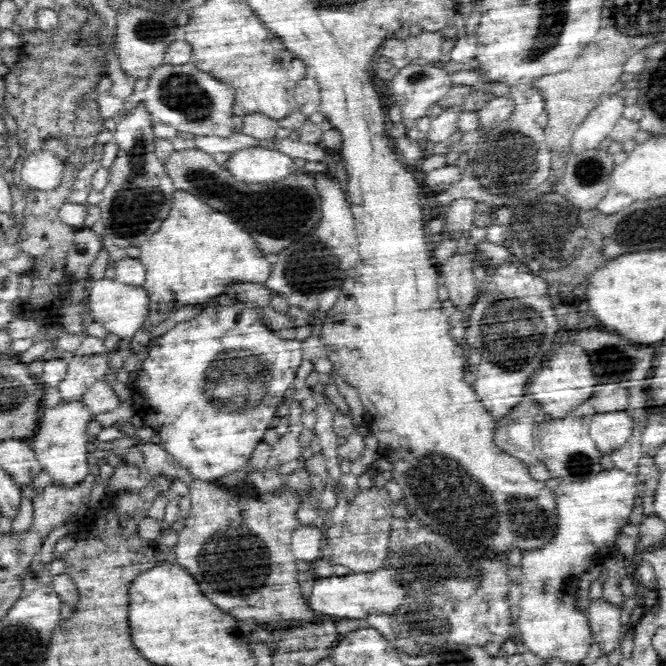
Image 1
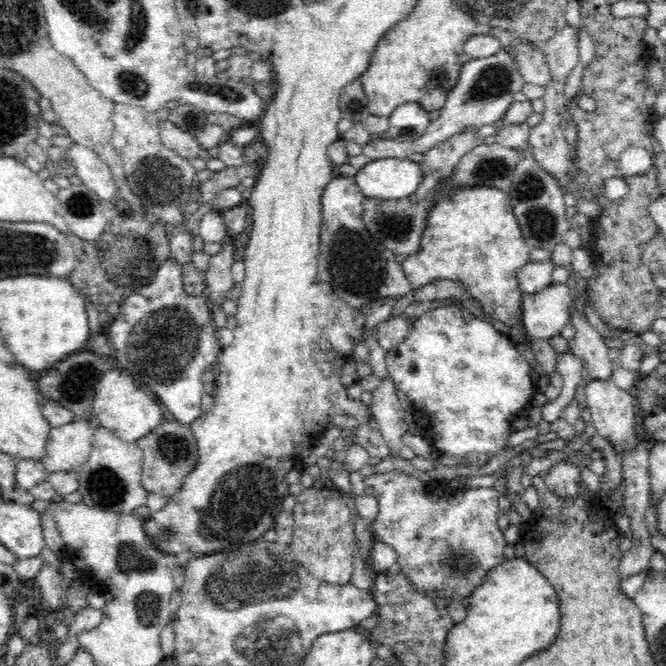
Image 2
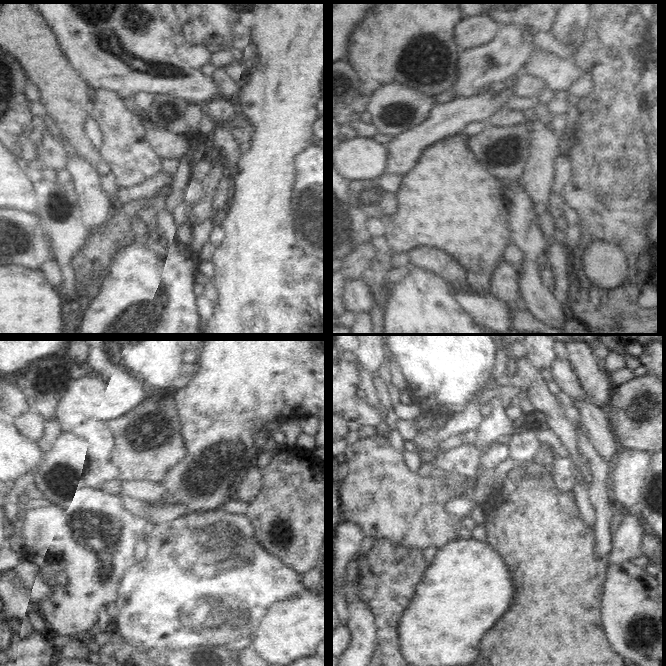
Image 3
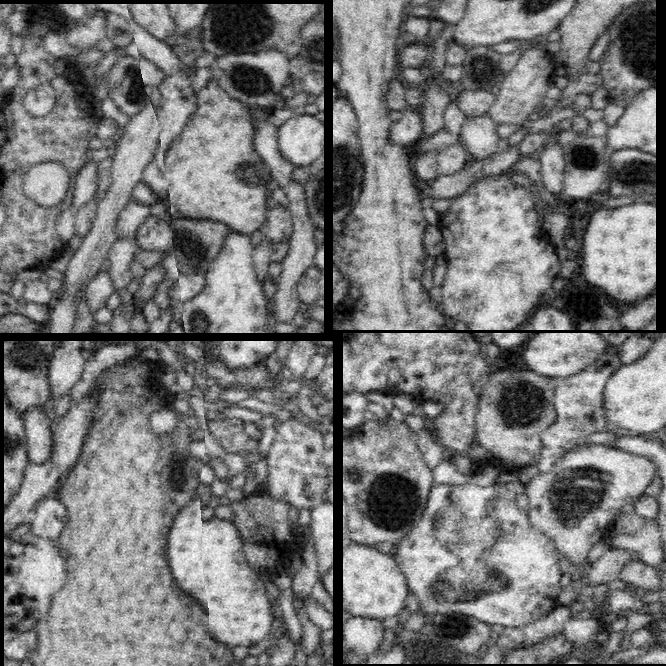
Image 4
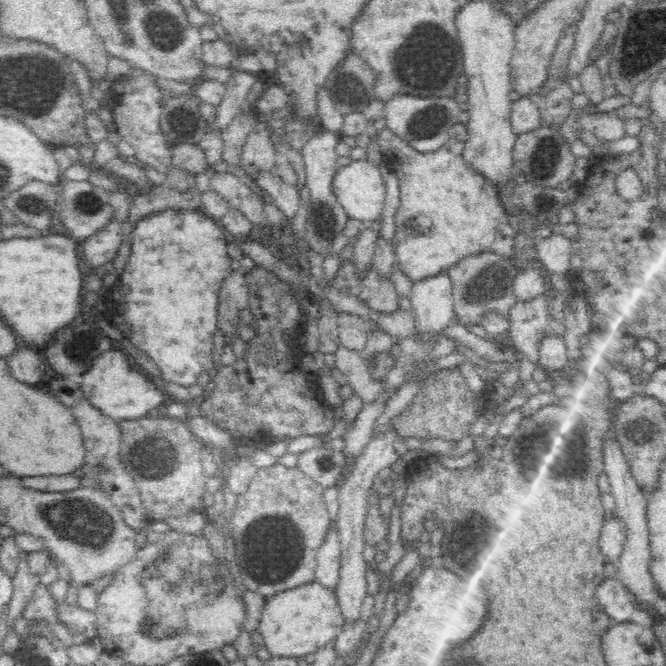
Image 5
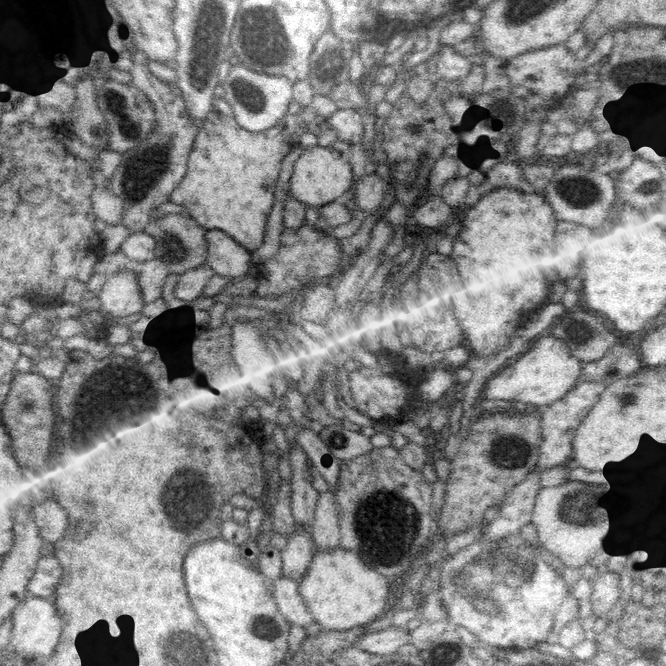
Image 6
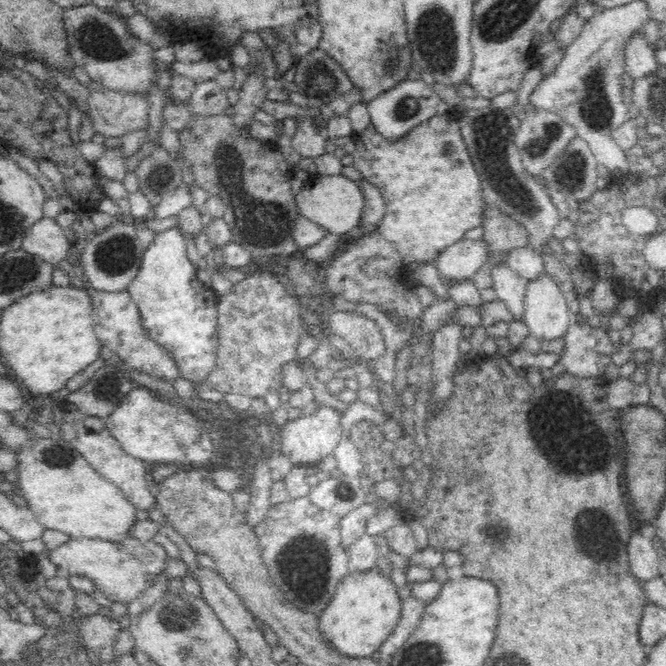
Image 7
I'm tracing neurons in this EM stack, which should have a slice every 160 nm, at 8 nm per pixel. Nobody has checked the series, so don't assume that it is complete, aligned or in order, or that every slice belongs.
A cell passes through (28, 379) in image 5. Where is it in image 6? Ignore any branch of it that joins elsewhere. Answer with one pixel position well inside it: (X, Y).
(662, 347)

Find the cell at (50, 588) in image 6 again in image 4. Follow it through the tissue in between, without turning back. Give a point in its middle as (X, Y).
(48, 520)

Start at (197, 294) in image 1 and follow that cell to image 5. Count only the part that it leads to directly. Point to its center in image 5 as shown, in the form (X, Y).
(447, 211)

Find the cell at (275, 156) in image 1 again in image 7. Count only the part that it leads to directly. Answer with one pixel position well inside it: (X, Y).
(336, 202)

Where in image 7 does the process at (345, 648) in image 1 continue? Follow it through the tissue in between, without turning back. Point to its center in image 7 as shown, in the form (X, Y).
(366, 608)

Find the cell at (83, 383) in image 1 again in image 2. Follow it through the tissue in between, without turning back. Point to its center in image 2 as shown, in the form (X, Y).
(589, 347)

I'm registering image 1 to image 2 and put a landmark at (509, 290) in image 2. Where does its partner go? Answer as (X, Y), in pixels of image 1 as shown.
(167, 287)

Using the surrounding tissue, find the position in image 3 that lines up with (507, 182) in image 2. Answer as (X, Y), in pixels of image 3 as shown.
(494, 175)

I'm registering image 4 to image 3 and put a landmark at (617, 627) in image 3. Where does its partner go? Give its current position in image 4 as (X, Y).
(46, 594)

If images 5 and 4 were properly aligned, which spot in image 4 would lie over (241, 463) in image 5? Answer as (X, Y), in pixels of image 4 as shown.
(432, 412)

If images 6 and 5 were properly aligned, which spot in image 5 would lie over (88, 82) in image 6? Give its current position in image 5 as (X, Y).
(588, 123)

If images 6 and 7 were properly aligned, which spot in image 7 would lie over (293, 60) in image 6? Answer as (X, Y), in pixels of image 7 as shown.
(365, 92)

